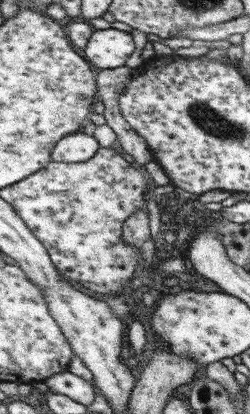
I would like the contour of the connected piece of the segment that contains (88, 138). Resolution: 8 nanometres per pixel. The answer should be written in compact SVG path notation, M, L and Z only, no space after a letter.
M79 131L61 139L53 150L52 160L60 163L85 163L95 158L101 148L95 137Z

